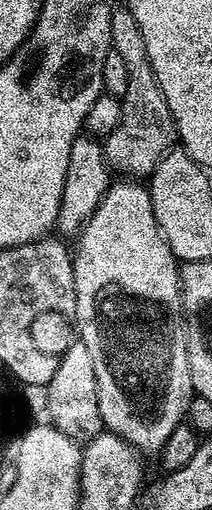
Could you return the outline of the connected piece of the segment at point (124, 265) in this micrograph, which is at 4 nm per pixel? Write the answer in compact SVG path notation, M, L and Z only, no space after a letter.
M116 179L109 184L108 194L100 201L99 207L82 226L78 235L72 266L74 267L74 291L76 292L76 312L74 314L74 329L78 340L90 351L90 359L94 359L94 375L98 379L98 407L103 428L109 433L121 437L127 445L144 453L156 453L176 433L176 428L188 416L188 405L194 396L191 381L190 363L187 362L187 335L185 333L185 313L180 309L180 265L176 256L170 251L162 231L156 226L156 216L152 206L152 196L147 188L136 179Z

